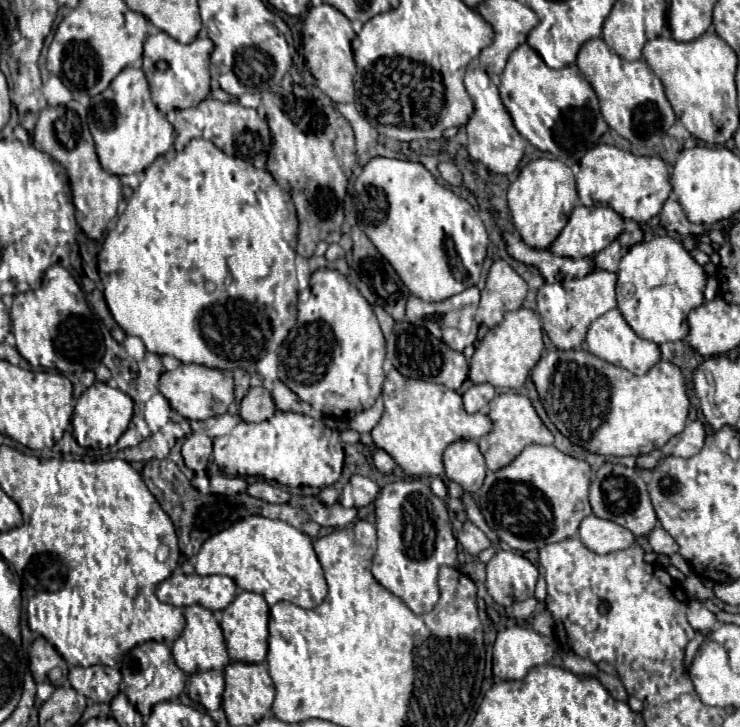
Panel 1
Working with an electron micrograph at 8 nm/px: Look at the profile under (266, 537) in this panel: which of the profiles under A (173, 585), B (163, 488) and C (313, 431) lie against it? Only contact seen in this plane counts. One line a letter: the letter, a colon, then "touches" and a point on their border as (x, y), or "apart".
A: touches (219, 574)
B: touches (259, 515)
C: apart

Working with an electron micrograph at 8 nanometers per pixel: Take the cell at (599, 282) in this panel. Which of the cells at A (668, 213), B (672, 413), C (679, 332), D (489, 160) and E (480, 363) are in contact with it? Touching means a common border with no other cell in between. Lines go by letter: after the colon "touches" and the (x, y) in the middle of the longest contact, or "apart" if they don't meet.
A: apart
B: touches (566, 350)
C: touches (614, 290)
D: apart
E: touches (540, 319)

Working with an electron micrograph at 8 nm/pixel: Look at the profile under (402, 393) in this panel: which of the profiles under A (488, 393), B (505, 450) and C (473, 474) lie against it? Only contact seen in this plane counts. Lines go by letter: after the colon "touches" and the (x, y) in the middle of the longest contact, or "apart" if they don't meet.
A: touches (467, 410)
B: touches (492, 426)
C: touches (445, 450)

